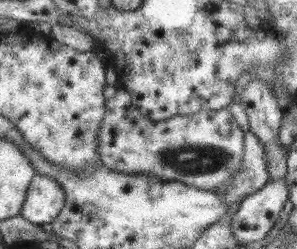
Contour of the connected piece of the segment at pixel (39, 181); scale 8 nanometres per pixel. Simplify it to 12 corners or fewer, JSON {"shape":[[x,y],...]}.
{"shape":[[35,174],[20,215],[49,224],[63,204],[57,181]]}

